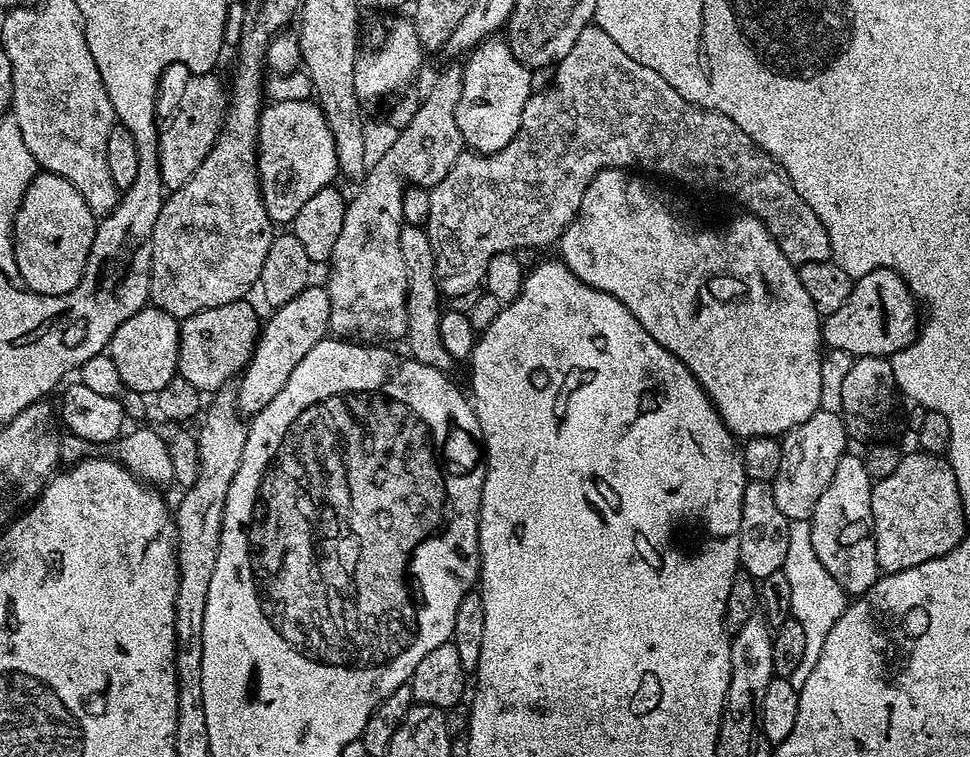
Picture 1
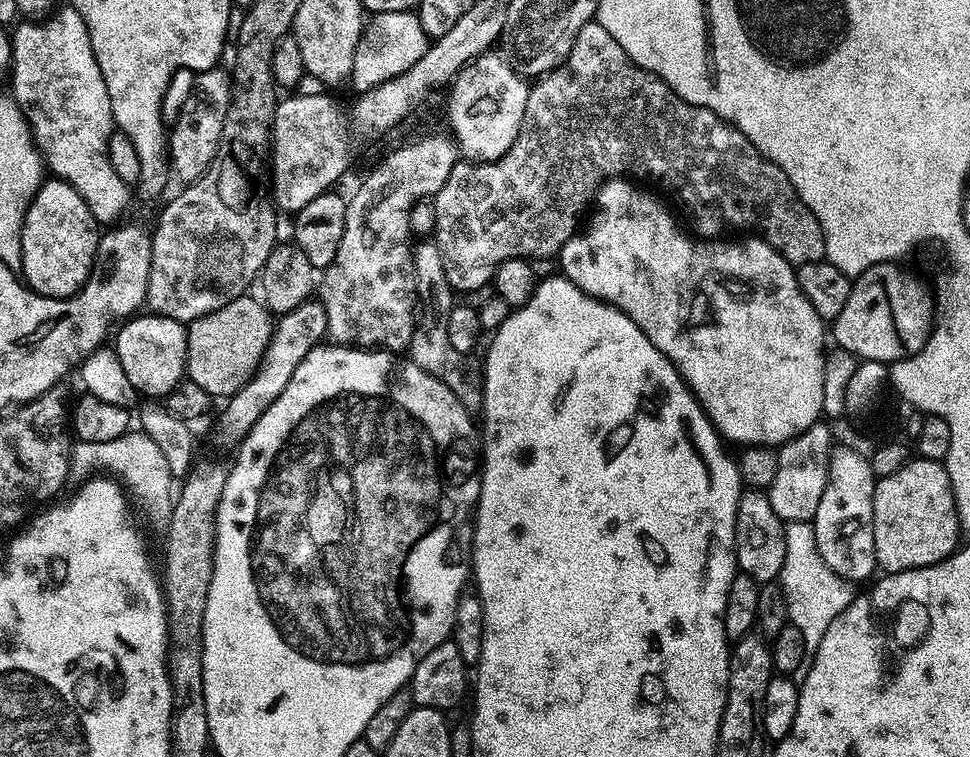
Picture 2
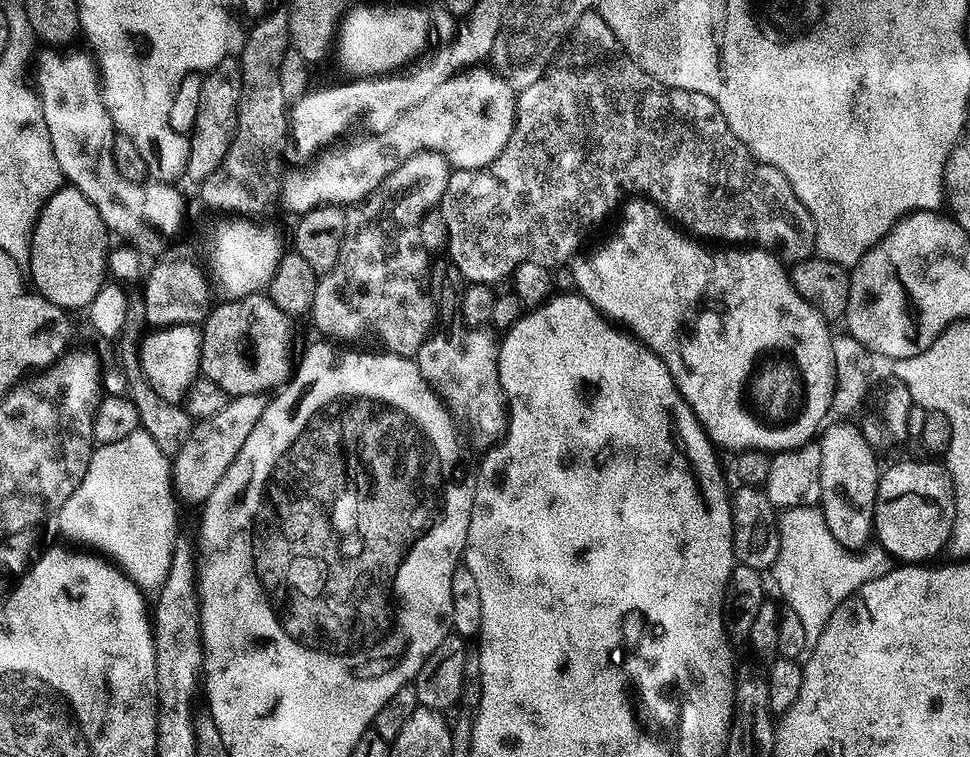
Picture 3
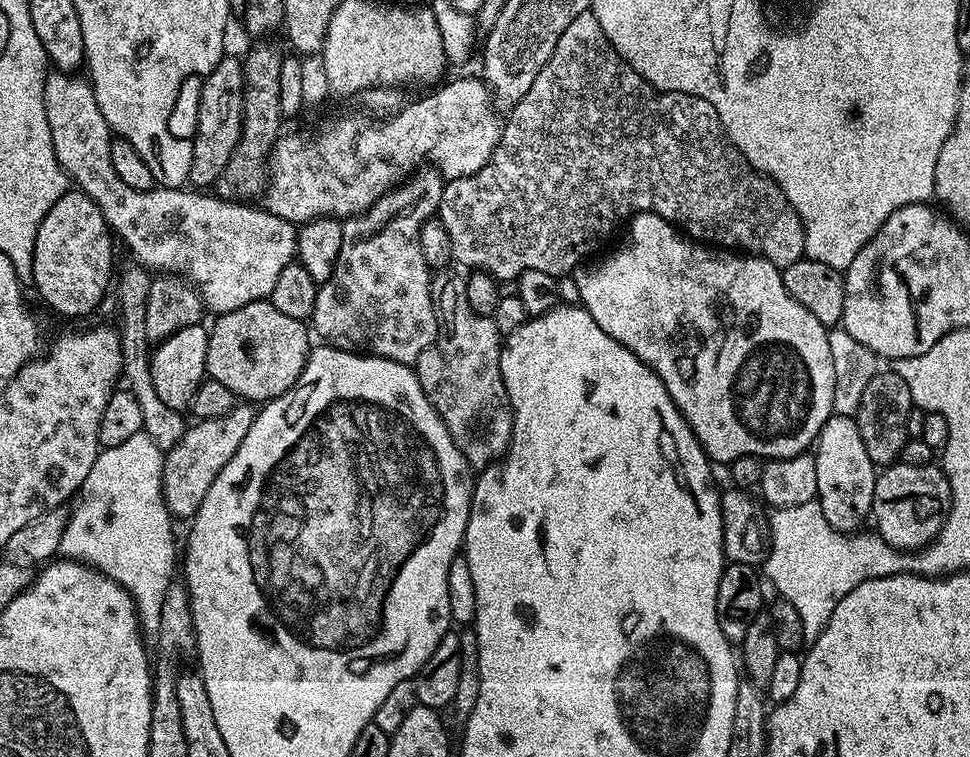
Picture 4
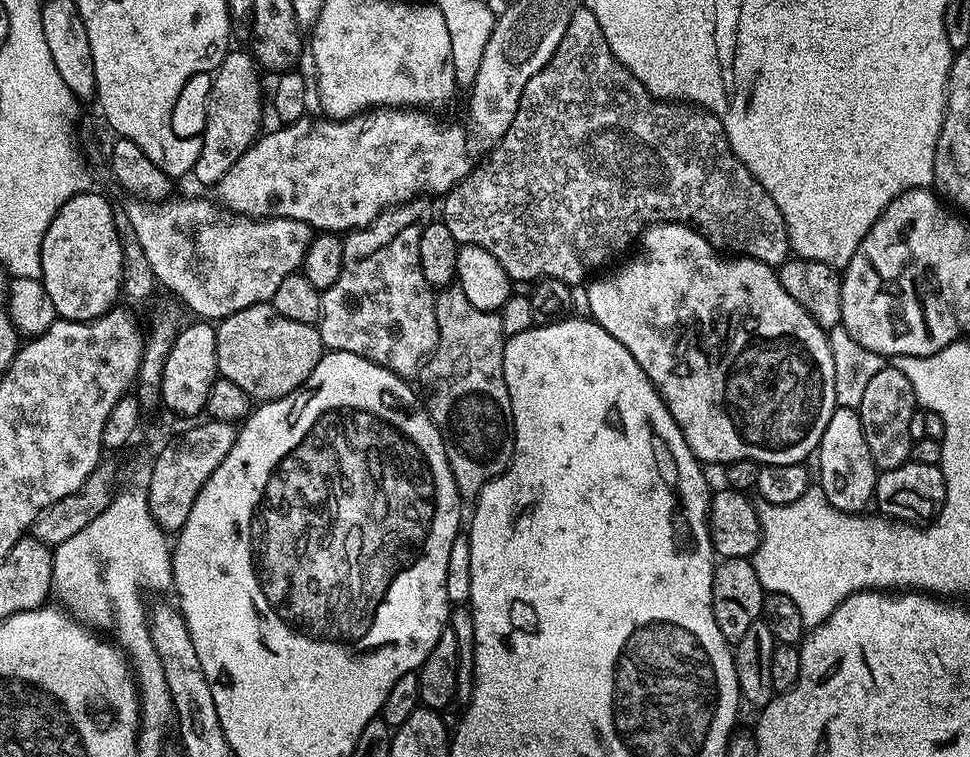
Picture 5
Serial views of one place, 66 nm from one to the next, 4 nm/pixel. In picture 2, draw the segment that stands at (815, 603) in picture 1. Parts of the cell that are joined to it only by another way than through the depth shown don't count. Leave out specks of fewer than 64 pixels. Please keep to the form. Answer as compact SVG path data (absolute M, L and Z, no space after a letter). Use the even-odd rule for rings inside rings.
M806 520L791 521L785 527L786 562L782 562L782 570L778 583L784 589L788 618L791 624L802 630L802 638L806 638L809 653L818 650L818 642L822 642L822 634L830 626L830 622L854 599L853 585L832 570L826 564L816 545L816 531Z

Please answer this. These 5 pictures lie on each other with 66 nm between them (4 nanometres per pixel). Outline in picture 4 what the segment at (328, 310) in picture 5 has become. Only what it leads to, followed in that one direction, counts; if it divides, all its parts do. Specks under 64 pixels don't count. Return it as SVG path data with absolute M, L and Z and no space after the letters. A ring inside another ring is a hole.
M421 167L403 182L387 192L374 206L359 216L349 216L343 221L342 250L334 274L316 290L316 301L310 321L311 327L321 336L321 341L345 350L363 350L393 360L399 364L415 365L416 359L436 341L440 327L436 321L436 303L432 300L433 273L426 258L422 258L420 231L427 220L439 213L440 199L446 180L435 168Z

